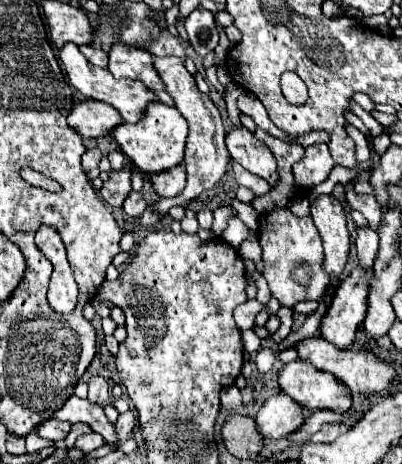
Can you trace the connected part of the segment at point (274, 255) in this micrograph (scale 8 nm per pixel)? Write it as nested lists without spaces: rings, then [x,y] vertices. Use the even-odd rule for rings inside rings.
[[[276,208],[268,214],[260,216],[260,246],[262,246],[262,260],[264,260],[264,278],[268,282],[268,288],[274,298],[286,308],[294,308],[300,300],[320,300],[326,294],[326,288],[330,284],[328,274],[324,274],[322,262],[324,262],[324,250],[320,242],[320,234],[312,222],[312,218],[298,218],[290,212],[290,208]],[[296,266],[310,266],[312,278],[308,286],[300,286],[294,280],[292,270]]]

